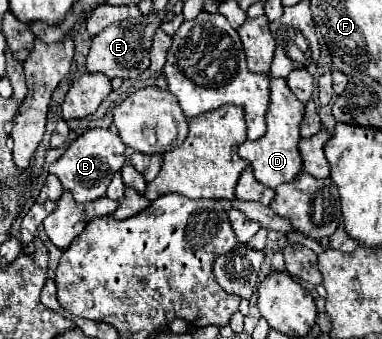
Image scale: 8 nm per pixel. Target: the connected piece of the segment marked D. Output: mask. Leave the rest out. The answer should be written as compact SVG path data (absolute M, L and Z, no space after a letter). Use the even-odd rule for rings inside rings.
M271 79L271 103L267 111L267 133L257 141L245 141L239 145L239 157L251 163L253 175L265 187L277 189L281 183L295 181L301 173L301 153L299 153L299 127L303 119L305 105L291 93L285 79Z

